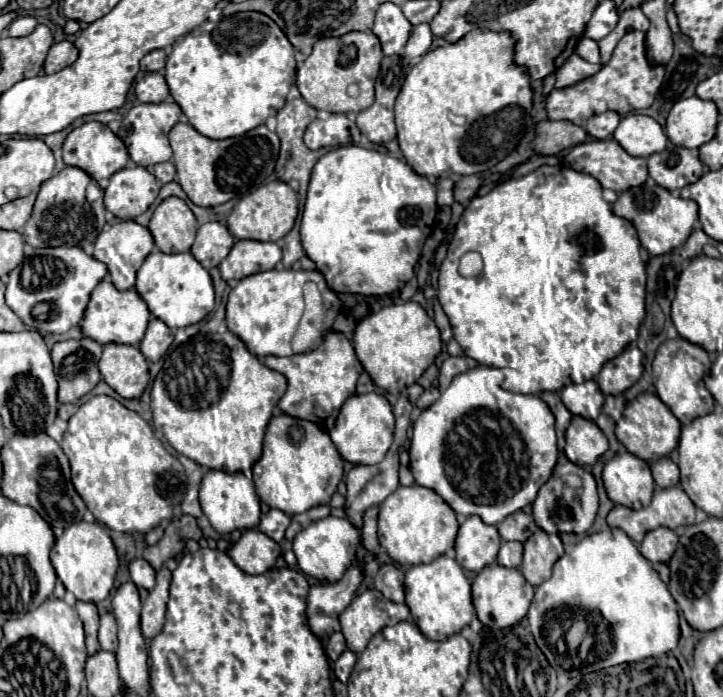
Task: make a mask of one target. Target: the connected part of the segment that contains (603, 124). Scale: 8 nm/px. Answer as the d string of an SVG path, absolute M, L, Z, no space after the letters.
M606 111L602 115L590 117L586 123L586 131L594 139L608 139L614 133L614 129L618 127L618 123L620 123L620 115L614 111Z

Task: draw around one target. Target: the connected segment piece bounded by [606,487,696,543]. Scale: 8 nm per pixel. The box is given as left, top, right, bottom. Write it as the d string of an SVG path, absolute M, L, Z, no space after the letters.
M670 487L656 489L652 503L640 511L614 507L606 521L610 527L622 527L636 543L640 543L644 533L656 527L676 529L678 525L692 525L694 513L696 507L690 497L680 487Z

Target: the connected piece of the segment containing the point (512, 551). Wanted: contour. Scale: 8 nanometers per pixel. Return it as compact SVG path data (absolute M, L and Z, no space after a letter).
M512 541L512 543L502 543L498 551L498 563L502 567L512 567L518 569L522 563L522 543Z

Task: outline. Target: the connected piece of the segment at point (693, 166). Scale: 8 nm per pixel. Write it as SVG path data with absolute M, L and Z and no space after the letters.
M668 145L664 151L648 157L648 173L660 187L676 191L698 181L704 173L704 165L694 155L694 151Z

